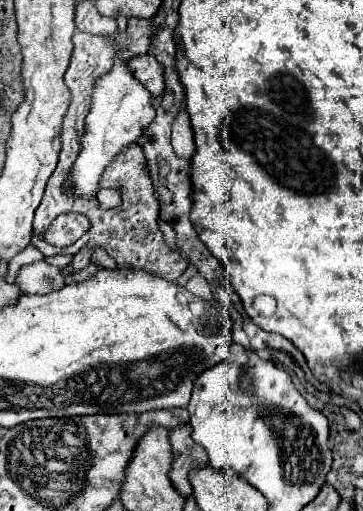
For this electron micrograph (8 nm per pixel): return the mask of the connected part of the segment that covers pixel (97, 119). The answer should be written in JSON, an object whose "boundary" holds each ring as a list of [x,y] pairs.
{"boundary":[[[115,58],[115,64],[111,72],[97,80],[95,92],[93,92],[93,104],[91,112],[85,122],[85,134],[83,134],[83,150],[79,158],[73,164],[71,172],[71,188],[67,190],[71,196],[89,198],[99,190],[99,180],[105,168],[111,164],[111,160],[129,144],[137,142],[143,130],[153,122],[155,110],[151,106],[151,96],[147,88],[133,78],[133,74],[127,68],[127,62],[121,58]]]}

